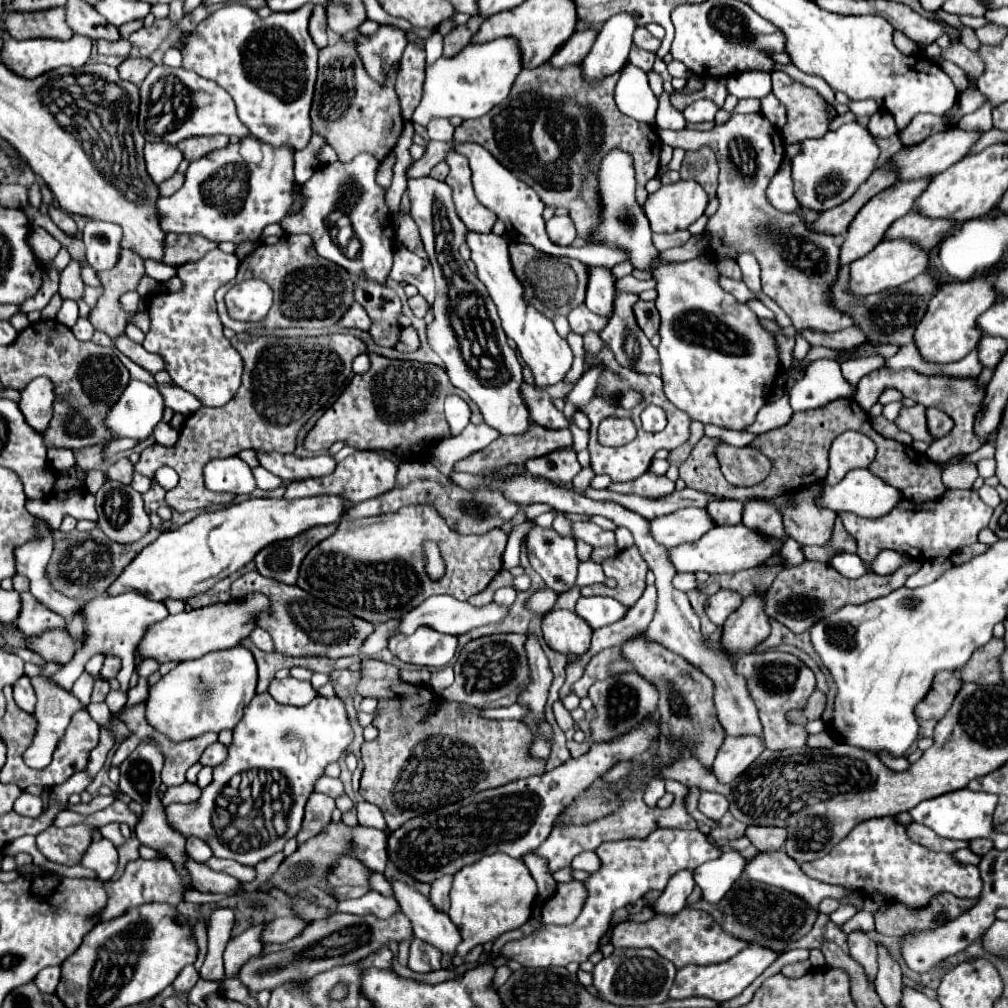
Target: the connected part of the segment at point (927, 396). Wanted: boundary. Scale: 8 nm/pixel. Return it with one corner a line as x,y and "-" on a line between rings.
884,367
884,369
878,369
878,371
862,377
858,383
856,395
880,395
888,387
898,389
904,397
910,397
912,401
916,401
924,407
936,407
940,411
946,411
946,415
950,415
954,419
954,429
936,441
936,461
948,461
950,457
954,457
958,453
972,453
986,443
994,443
998,429
992,431
990,437
978,437
974,433
974,417
980,411
982,399
986,395
986,387
978,385
978,377
950,379
948,375
922,375
922,373
910,371
910,369
890,371
888,367

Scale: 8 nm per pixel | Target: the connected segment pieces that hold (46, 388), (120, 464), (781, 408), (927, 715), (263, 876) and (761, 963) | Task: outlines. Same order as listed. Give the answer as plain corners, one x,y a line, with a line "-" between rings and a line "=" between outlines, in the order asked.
36,377
28,383
28,387
22,391
18,407
22,409
26,423
34,427
36,431
46,431
52,419
52,403
54,403
54,383
46,377
=
124,457
124,459
118,459
114,465
108,467
106,471
106,477
112,479
112,481
122,481
122,483
130,483
130,477
132,477
132,463
=
794,381
788,383
786,393
782,399
774,401
774,403
765,404
756,415
754,423
745,429
746,432
761,434
774,429
774,427
782,427
790,421
792,417
792,407
788,403
788,391
794,385
=
938,671
934,677
934,687
926,693
926,699
918,703
918,709
914,713
920,719
942,719
944,713
950,709
962,681
952,671
=
279,851
278,853
270,857
270,859
266,859
266,861
260,861
260,863
255,866
256,879
248,883
248,885
241,885
241,889
249,893
257,891
257,888
261,883
266,882
272,877
283,859
283,851
=
750,945
732,959
724,963
714,963
714,965
686,965
678,969
674,985
670,989
670,999
686,999
686,997
710,997
714,1001
730,1001
738,997
756,977
762,975
764,969
768,969
780,953
770,951
768,947
758,947

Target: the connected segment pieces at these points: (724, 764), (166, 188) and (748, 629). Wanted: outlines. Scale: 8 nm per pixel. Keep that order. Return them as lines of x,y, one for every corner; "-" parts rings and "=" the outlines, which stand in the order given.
726,735
722,747
718,749
718,755
714,759
714,773
720,783
734,781
750,763
754,763
760,753
766,749
764,739
756,735
740,735
732,737
=
176,172
170,179
166,179
162,185
158,186
159,193
162,196
174,194
184,183
184,174
=
750,595
742,601
742,607
734,611
722,633
722,647
732,653
748,653
770,635
770,621
764,611
762,595

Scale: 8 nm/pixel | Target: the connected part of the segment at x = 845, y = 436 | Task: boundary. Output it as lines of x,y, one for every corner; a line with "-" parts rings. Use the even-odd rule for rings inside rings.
845,431
832,443
830,449
830,471
824,485
836,485
852,469
866,469
876,455
874,442
856,431

